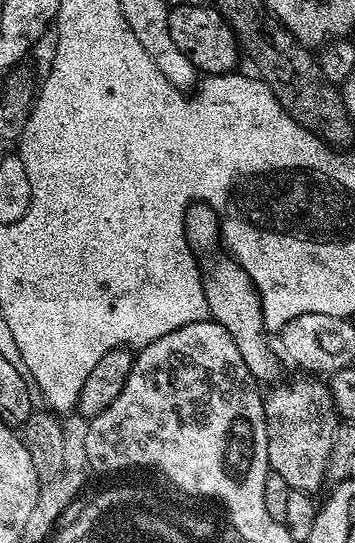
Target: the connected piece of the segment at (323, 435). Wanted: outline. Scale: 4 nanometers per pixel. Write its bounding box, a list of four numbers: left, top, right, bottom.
[264,373,338,493]

